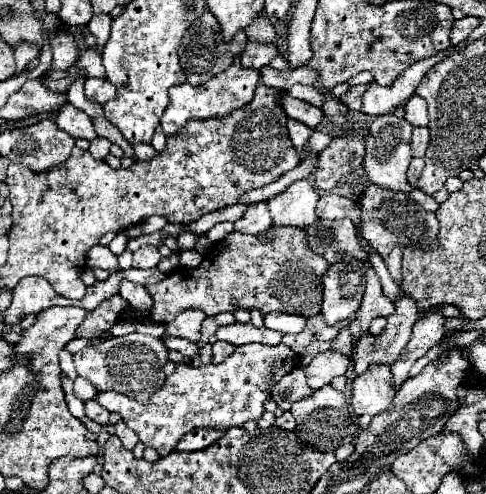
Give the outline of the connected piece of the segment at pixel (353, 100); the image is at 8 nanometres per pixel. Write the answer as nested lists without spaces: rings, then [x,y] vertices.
[[[354,86],[354,88],[350,88],[350,90],[342,96],[342,102],[344,102],[350,110],[360,112],[360,110],[362,110],[362,94],[364,94],[364,90],[366,90],[366,86]]]

